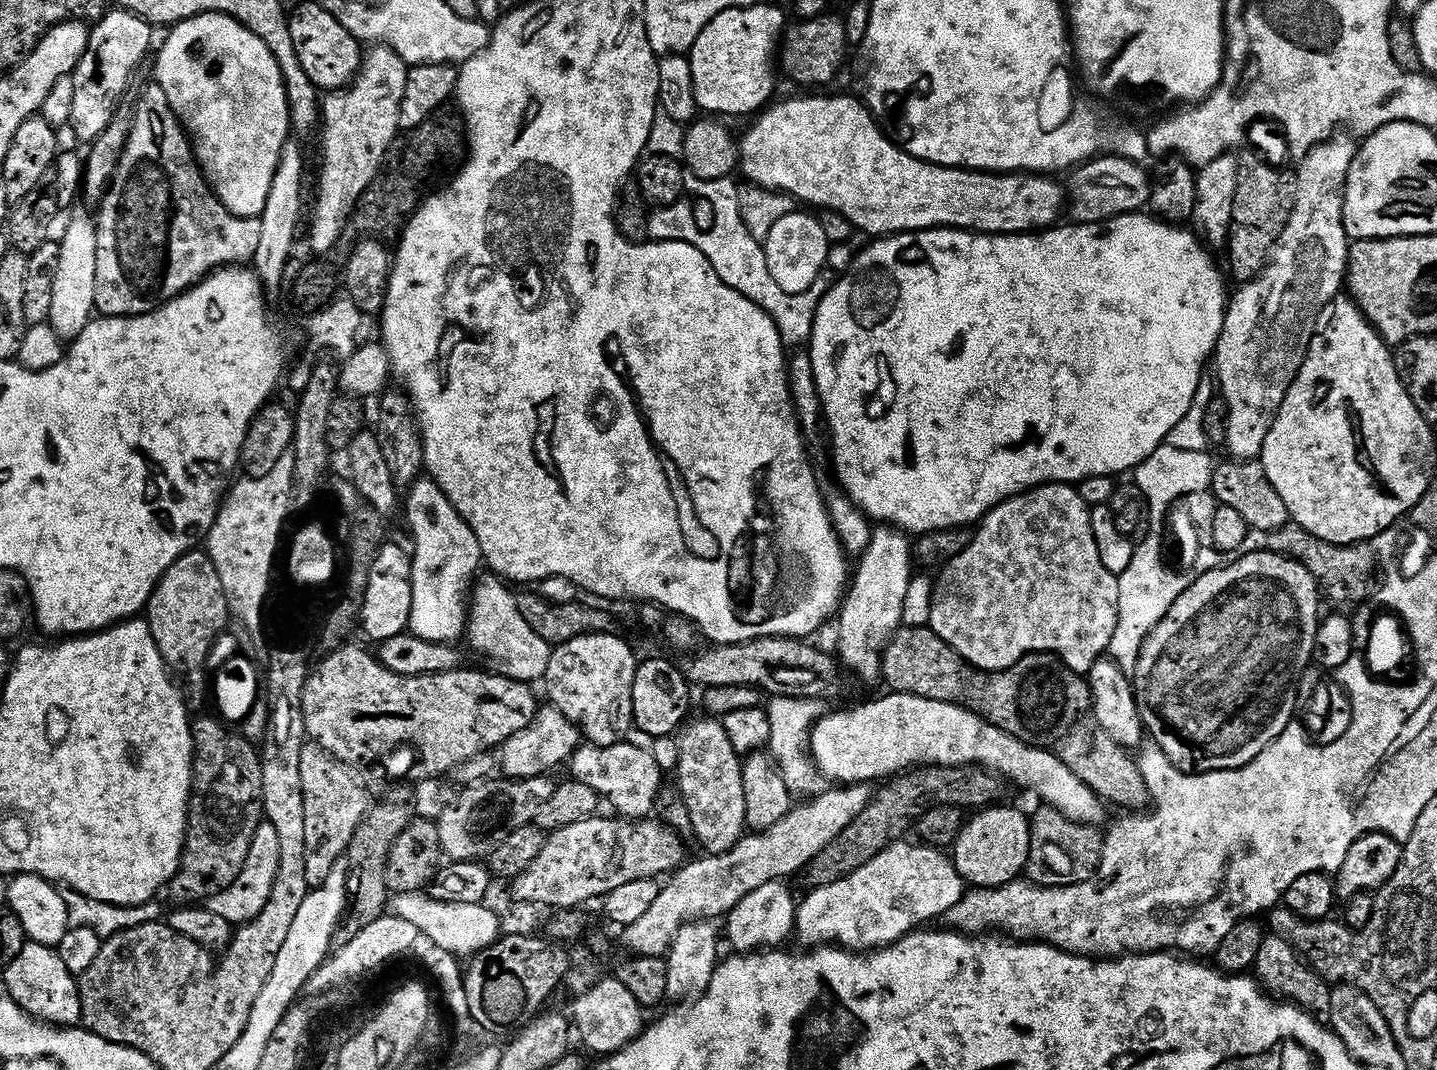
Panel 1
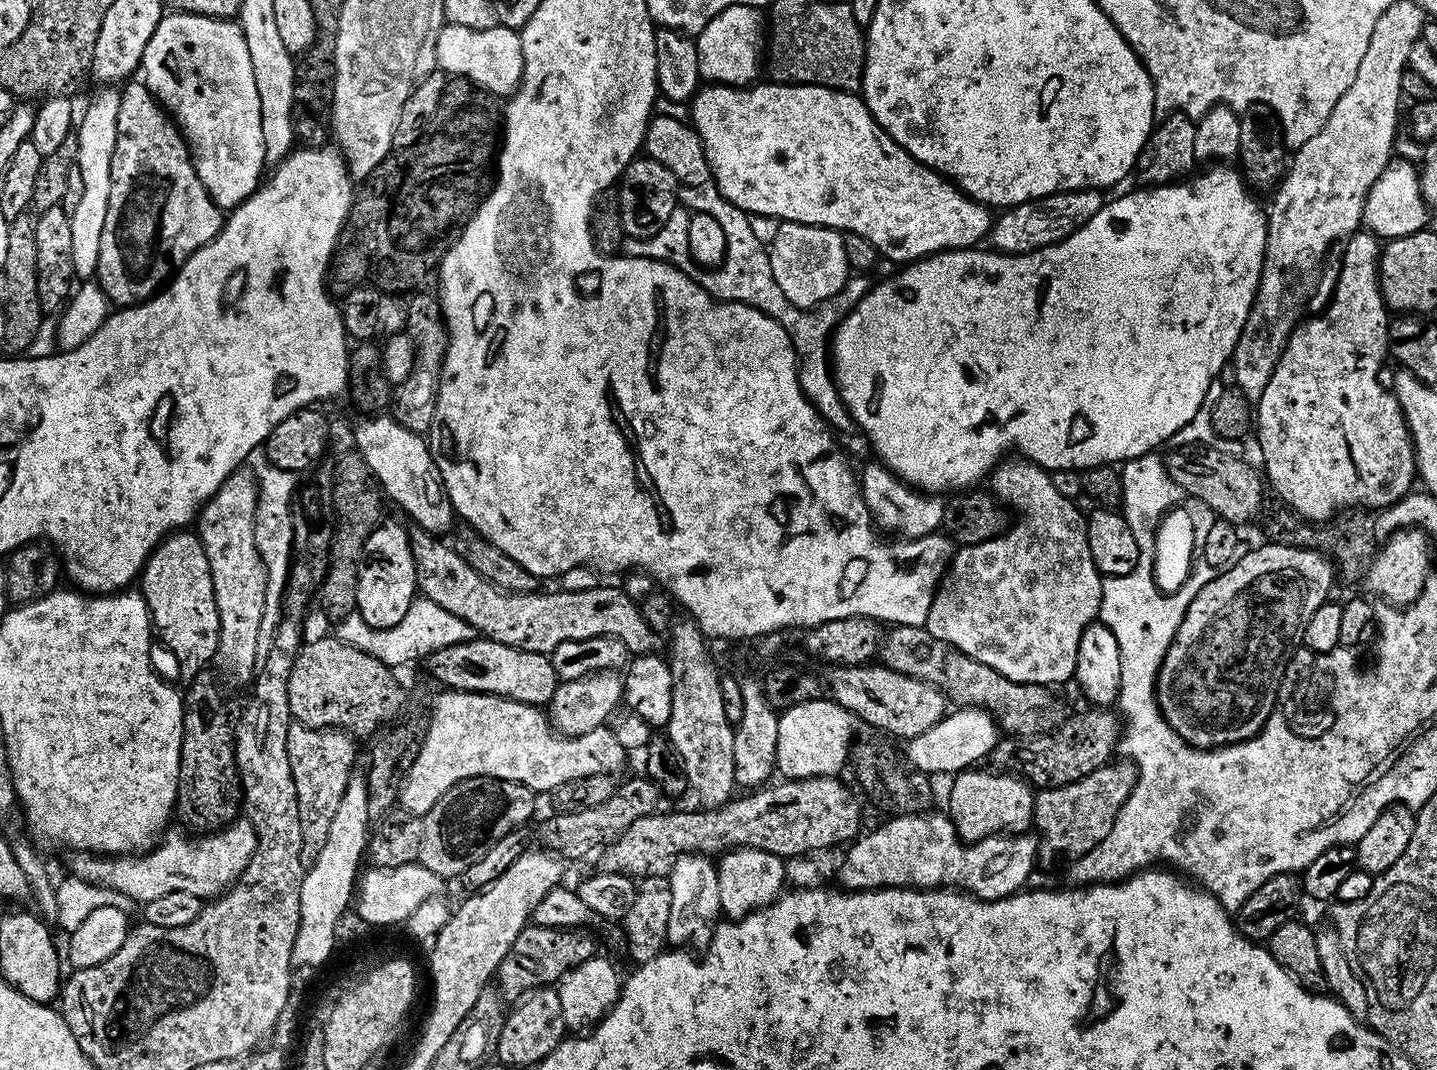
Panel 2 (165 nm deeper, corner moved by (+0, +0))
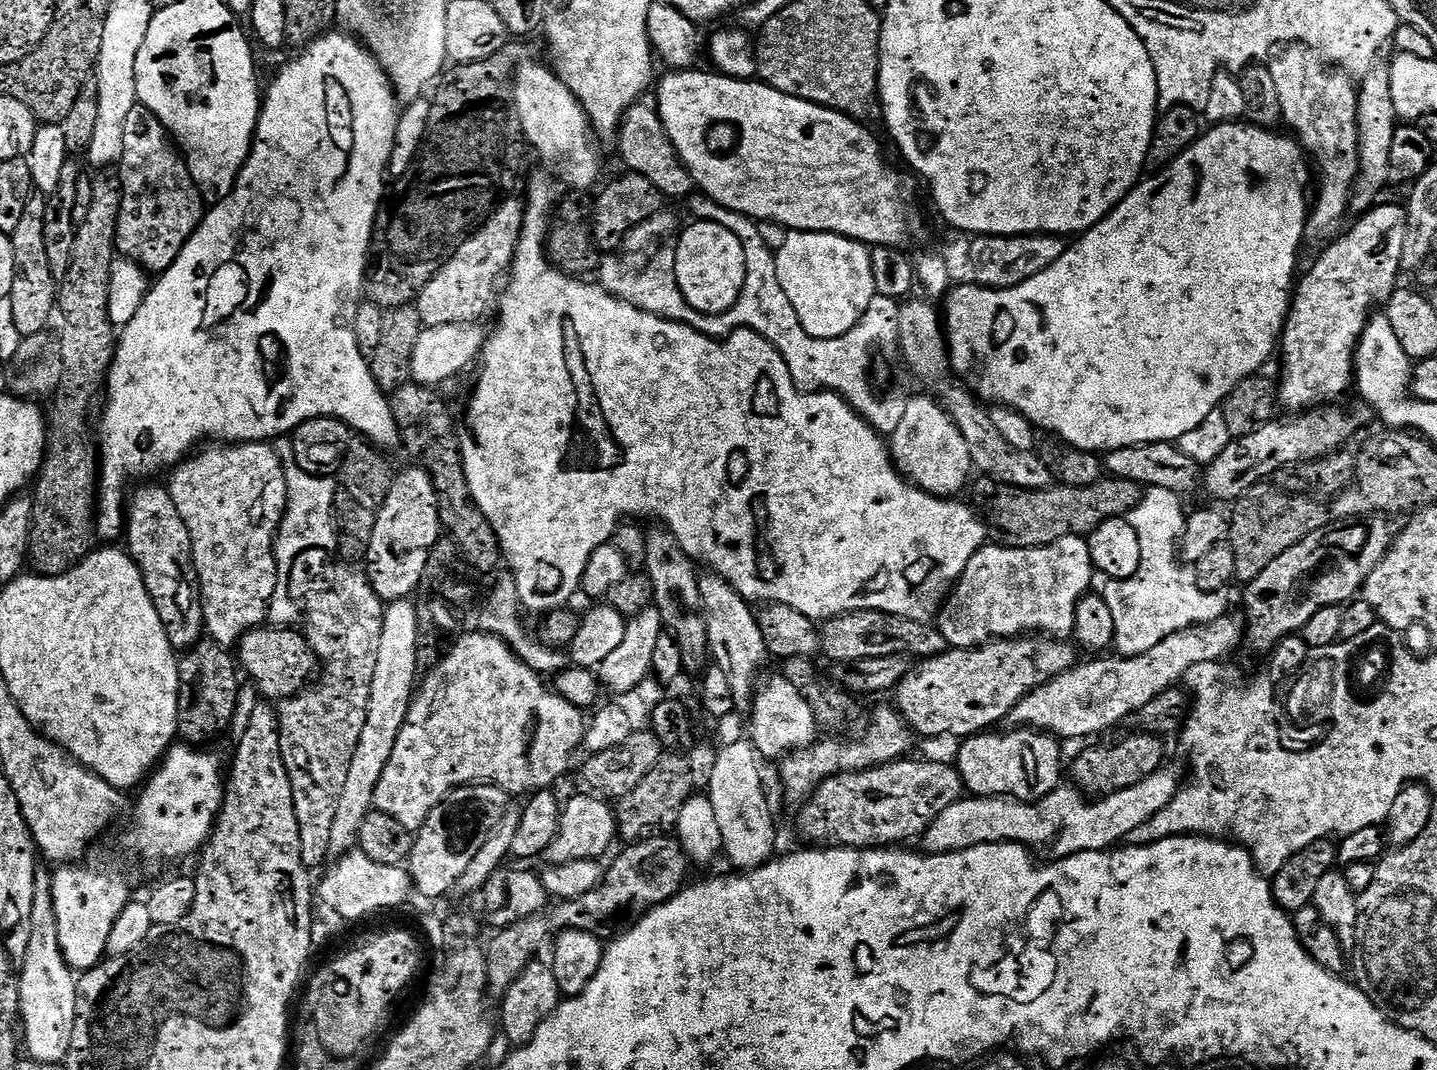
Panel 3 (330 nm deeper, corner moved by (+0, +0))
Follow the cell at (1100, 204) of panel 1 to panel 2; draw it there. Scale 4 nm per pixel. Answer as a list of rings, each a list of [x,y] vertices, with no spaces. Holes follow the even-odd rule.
[[[1089,190],[1082,193],[1063,192],[1058,196],[1048,196],[1035,204],[1026,204],[1023,208],[1010,208],[1004,216],[992,225],[990,244],[995,251],[1006,256],[1025,256],[1031,252],[1040,252],[1043,248],[1053,248],[1082,230],[1106,203],[1105,193],[1100,190]]]

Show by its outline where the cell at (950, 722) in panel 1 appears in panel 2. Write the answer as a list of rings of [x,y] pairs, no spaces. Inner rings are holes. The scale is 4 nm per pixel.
[[[831,698],[806,702],[806,706],[801,708],[789,708],[781,715],[778,726],[776,766],[779,775],[788,780],[839,777],[840,771],[849,767],[850,757],[857,743],[856,728],[858,729],[856,716]]]

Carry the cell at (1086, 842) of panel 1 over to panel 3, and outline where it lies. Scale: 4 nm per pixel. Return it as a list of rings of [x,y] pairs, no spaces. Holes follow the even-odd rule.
[[[1137,731],[1117,744],[1105,748],[1088,748],[1072,764],[1071,783],[1092,798],[1103,798],[1112,792],[1126,790],[1160,771],[1164,760],[1164,740],[1150,732]]]

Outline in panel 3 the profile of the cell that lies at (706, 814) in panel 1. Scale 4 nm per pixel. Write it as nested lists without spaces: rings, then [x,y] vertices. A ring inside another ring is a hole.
[[[652,526],[647,529],[644,568],[654,589],[654,607],[660,612],[667,635],[675,640],[678,650],[682,650],[682,662],[689,673],[701,667],[700,672],[709,663],[710,655],[706,622],[700,606],[700,576],[695,567],[692,557],[686,555],[678,538],[674,538],[667,528]]]

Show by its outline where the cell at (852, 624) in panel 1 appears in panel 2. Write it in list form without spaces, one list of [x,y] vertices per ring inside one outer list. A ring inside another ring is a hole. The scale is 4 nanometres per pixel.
[[[879,462],[868,465],[860,477],[864,501],[879,531],[899,532],[899,537],[911,542],[937,535],[943,529],[948,506],[941,497],[912,489]]]

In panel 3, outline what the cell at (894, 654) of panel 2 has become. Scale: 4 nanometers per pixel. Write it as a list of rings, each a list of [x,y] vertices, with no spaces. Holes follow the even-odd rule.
[[[848,612],[845,616],[834,616],[823,621],[819,633],[820,652],[828,655],[832,662],[854,662],[862,658],[883,656],[931,658],[941,656],[950,648],[939,627],[923,620],[885,616],[883,612]]]

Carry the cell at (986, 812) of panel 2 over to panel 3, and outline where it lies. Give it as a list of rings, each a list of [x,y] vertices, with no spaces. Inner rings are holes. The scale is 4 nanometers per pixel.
[[[989,730],[983,734],[967,737],[963,741],[964,744],[960,748],[960,753],[954,759],[955,767],[958,769],[960,779],[964,781],[964,787],[972,796],[1007,796],[1013,800],[1022,800],[1031,802],[1034,800],[1041,800],[1043,796],[1049,796],[1054,789],[1061,787],[1062,780],[1060,780],[1060,747],[1061,741],[1051,734],[1045,734],[1039,730],[1008,730],[1012,732],[996,732],[1000,730]]]

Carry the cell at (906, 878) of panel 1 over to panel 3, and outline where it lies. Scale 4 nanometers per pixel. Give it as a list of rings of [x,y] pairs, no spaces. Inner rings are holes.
[[[1164,766],[1126,790],[1112,792],[1091,802],[1075,786],[1058,787],[1049,796],[1031,802],[1013,800],[1007,796],[961,798],[954,802],[954,806],[942,810],[942,814],[938,814],[938,818],[928,827],[922,837],[923,851],[941,856],[943,852],[961,852],[979,844],[1007,842],[1029,850],[1037,848],[1042,855],[1048,856],[1044,858],[1053,861],[1064,860],[1079,852],[1102,852],[1127,841],[1138,826],[1150,822],[1158,810],[1166,807],[1181,787],[1182,780],[1168,766]]]

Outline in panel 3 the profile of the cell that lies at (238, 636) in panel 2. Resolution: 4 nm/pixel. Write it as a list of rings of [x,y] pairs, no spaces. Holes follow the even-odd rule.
[[[268,442],[208,446],[200,451],[189,455],[171,473],[170,491],[174,506],[178,506],[178,514],[182,514],[182,522],[186,522],[186,530],[190,530],[207,635],[218,644],[236,646],[247,632],[267,621],[268,607],[274,598],[277,584],[276,532],[288,502],[285,464],[280,461],[275,447]]]

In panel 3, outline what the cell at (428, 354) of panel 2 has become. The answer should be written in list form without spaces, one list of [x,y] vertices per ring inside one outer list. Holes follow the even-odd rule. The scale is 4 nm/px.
[[[508,198],[501,203],[500,207],[493,212],[492,217],[476,229],[476,233],[468,239],[466,243],[454,253],[452,257],[426,282],[426,286],[421,290],[420,295],[416,297],[414,306],[420,315],[421,325],[433,328],[434,326],[446,326],[447,324],[474,324],[481,318],[480,315],[488,308],[488,303],[497,295],[496,279],[500,272],[507,273],[512,263],[512,256],[516,253],[516,244],[520,241],[520,231],[524,225],[525,205],[520,204],[513,198]]]

